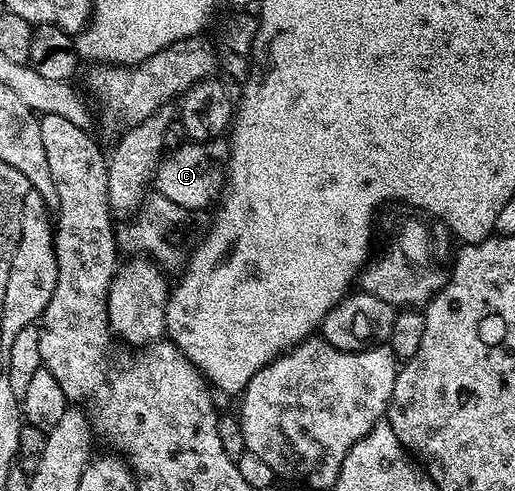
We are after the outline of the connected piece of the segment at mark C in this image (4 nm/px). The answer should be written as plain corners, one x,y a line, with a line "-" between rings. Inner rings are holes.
224,139
208,144
185,143
161,156
154,174
155,192
191,211
215,206
226,185
226,169
221,162
228,156
228,146
229,142
-
216,161
220,161
220,165

